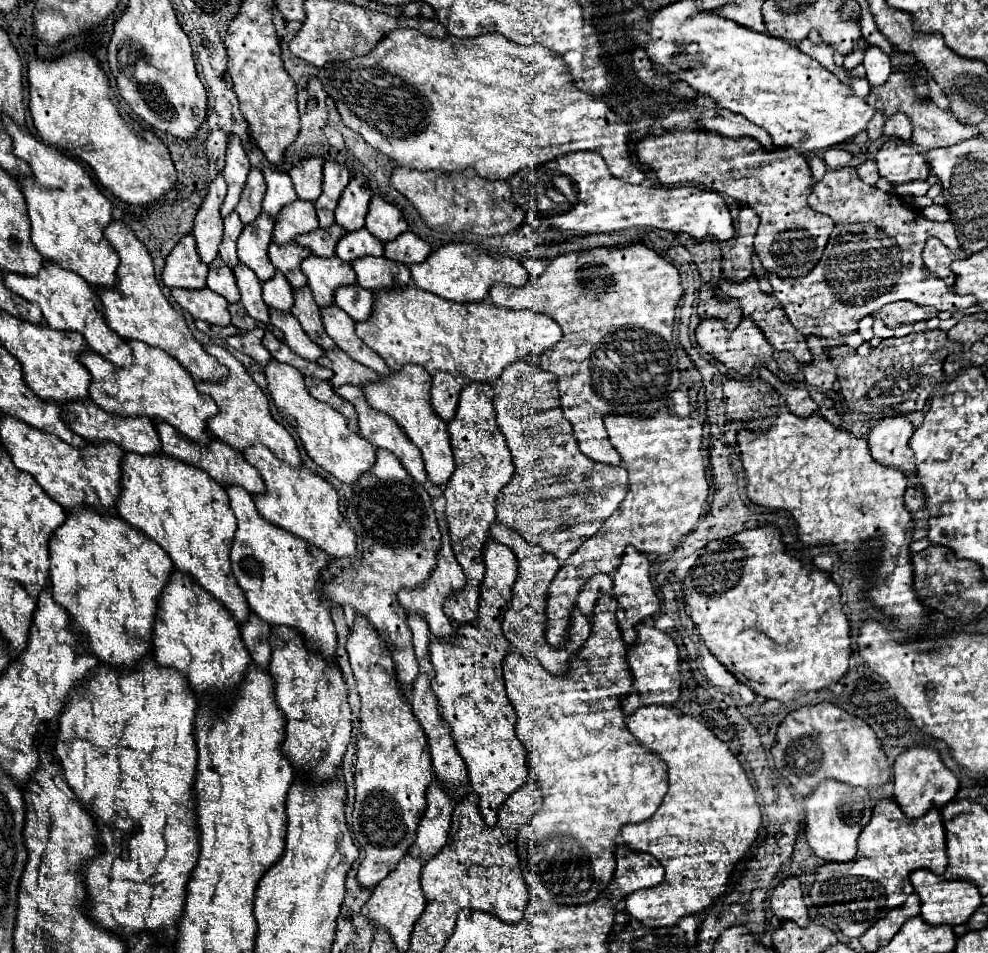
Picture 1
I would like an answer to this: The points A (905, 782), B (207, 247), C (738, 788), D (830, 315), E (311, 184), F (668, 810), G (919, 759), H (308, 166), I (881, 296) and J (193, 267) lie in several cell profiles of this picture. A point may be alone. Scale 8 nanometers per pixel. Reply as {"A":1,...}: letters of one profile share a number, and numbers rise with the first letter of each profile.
{"A":1,"B":2,"C":3,"D":4,"E":5,"F":3,"G":1,"H":5,"I":4,"J":6}

